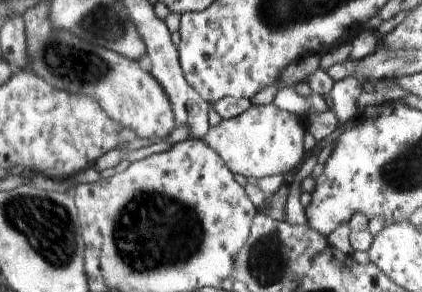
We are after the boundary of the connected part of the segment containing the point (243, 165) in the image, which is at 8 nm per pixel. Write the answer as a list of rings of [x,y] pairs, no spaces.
[[[272,102],[264,106],[252,105],[243,114],[235,118],[222,119],[219,125],[209,128],[203,140],[222,156],[232,172],[239,173],[243,177],[259,179],[259,177],[265,177],[265,175],[293,174],[293,169],[297,169],[301,165],[303,157],[305,157],[303,133],[305,131],[301,127],[297,115],[280,109]]]

